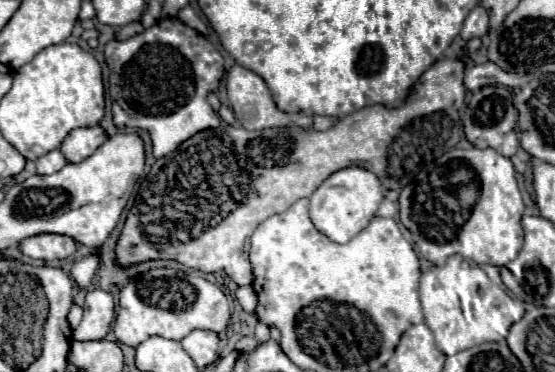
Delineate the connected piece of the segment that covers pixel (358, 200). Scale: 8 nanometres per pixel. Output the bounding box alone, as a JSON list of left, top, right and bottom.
[310,166,384,244]

